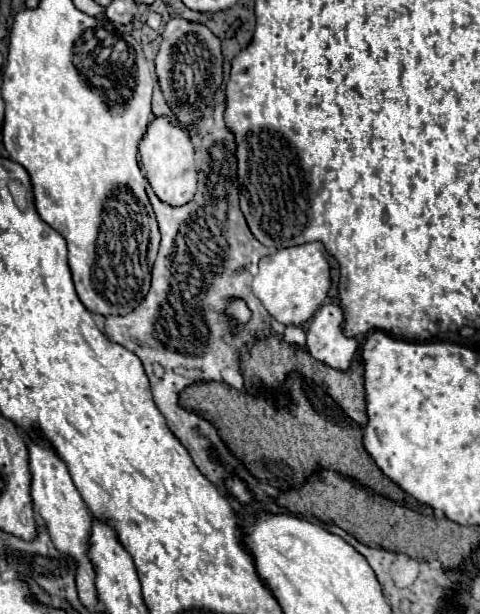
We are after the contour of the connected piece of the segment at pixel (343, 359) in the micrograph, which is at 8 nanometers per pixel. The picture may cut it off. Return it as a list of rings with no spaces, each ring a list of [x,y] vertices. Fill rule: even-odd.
[[[324,304],[306,330],[308,352],[338,370],[346,370],[358,350],[356,338],[344,334],[344,322],[346,318],[340,304]]]

